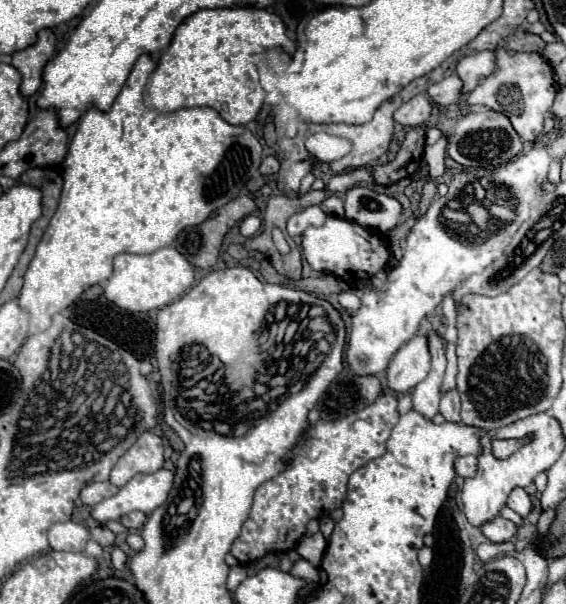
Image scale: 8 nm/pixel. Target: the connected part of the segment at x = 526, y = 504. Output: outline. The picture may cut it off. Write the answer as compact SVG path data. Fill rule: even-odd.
M514 488L508 496L508 508L512 508L516 514L520 514L522 518L526 518L532 510L532 500L530 496L524 492L524 488Z

